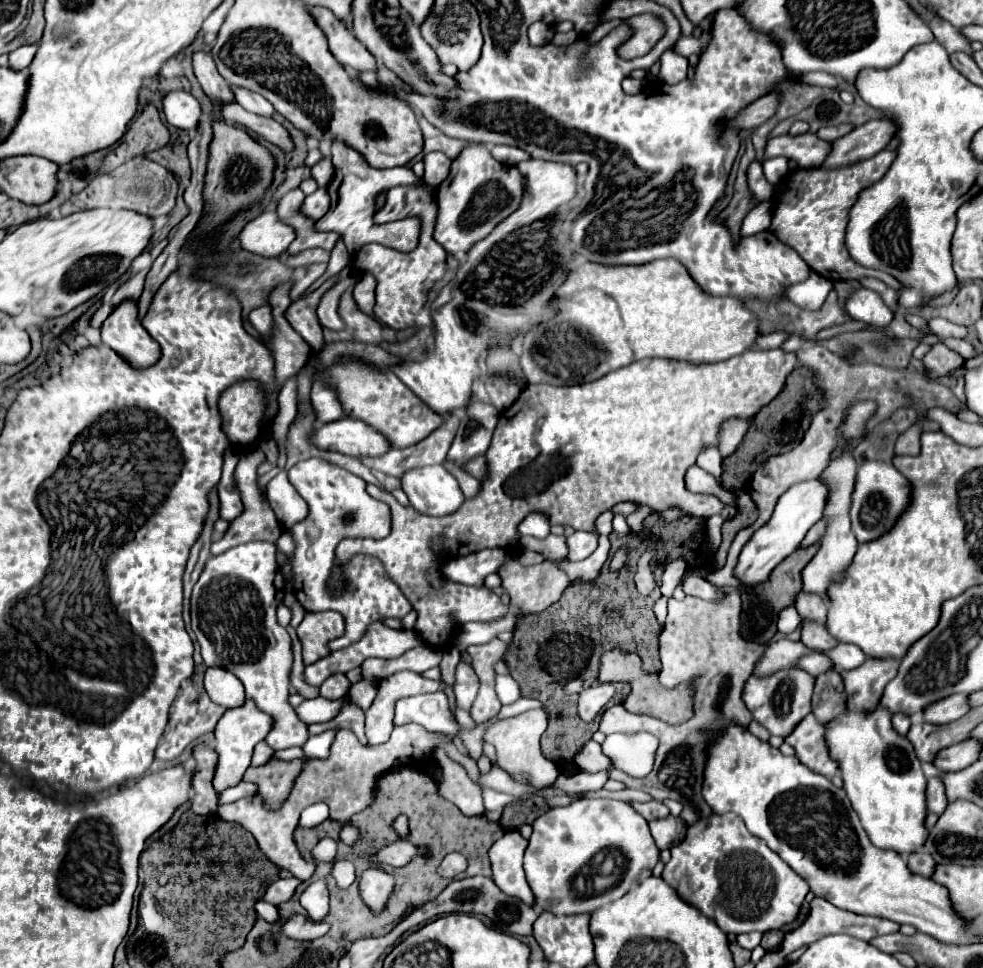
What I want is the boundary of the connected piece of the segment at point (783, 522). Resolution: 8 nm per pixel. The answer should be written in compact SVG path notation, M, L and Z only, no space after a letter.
M813 478L813 480L803 480L803 482L793 484L779 498L775 512L773 512L773 518L753 534L753 538L749 540L749 544L745 544L745 548L739 556L735 576L741 580L741 584L747 584L747 586L761 584L763 580L767 580L771 570L781 560L785 560L791 552L795 552L799 548L807 530L823 516L827 496L829 496L829 486L821 478Z

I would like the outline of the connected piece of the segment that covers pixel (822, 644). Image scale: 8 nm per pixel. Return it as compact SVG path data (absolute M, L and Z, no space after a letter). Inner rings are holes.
M803 622L801 642L815 652L825 652L837 646L837 640L827 632L827 628L817 622Z

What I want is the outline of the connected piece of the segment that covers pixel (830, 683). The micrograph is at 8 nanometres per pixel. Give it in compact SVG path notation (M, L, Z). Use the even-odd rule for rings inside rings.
M831 666L825 674L817 676L815 680L815 692L813 692L813 714L819 722L829 722L831 718L839 716L845 710L845 690L843 690L843 678Z

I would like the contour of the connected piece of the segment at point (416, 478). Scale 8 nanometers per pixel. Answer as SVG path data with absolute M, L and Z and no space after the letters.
M443 466L409 470L403 478L403 492L411 506L427 516L447 516L461 508L465 496L455 476Z

